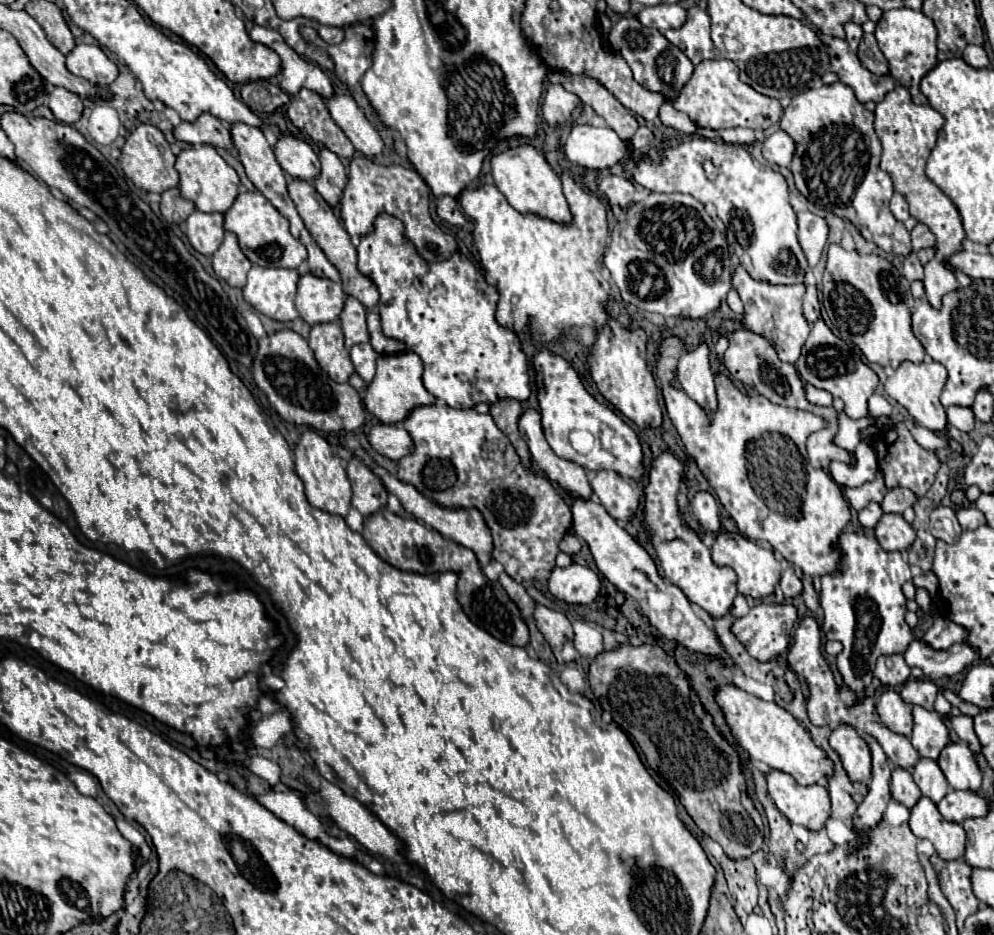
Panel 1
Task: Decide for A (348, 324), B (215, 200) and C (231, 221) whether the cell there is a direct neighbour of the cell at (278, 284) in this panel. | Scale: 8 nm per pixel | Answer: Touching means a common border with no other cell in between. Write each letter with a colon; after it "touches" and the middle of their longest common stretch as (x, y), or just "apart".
A: apart
B: apart
C: touches (276, 266)

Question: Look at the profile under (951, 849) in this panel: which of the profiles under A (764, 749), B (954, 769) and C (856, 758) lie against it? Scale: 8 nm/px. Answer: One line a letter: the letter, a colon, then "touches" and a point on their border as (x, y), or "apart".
A: apart
B: apart
C: apart

